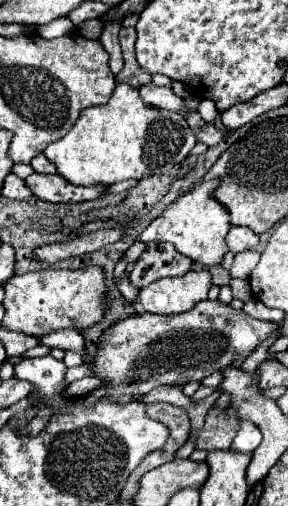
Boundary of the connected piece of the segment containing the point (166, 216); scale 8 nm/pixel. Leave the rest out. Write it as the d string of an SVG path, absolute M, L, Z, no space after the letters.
M215 180L193 184L187 192L183 192L161 216L157 216L137 236L137 242L149 242L149 240L171 242L177 248L177 252L191 258L195 264L219 266L223 262L223 256L229 252L225 236L227 236L231 224L229 224L227 208L221 206L219 202L215 202L215 198L211 196L211 192L215 190L217 184L219 182L215 182Z

